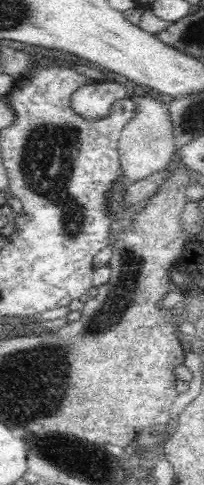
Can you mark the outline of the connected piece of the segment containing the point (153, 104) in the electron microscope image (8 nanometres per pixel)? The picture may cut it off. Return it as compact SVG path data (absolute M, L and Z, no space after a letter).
M133 94L134 115L128 119L118 138L120 163L123 165L123 177L130 181L148 177L158 169L165 167L174 157L176 151L174 126L167 100L154 99L151 96Z

